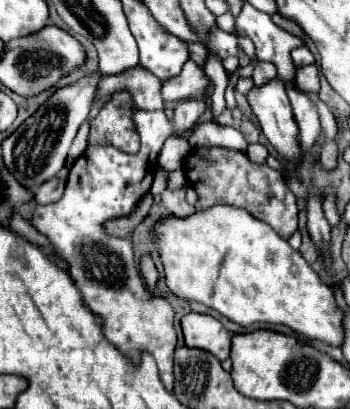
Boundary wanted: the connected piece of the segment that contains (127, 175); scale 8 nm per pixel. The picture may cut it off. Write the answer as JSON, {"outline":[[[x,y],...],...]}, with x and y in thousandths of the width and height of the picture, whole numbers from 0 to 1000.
{"outline":[[[529,242],[500,262],[494,286],[477,286],[466,271],[386,271],[380,291],[403,335],[403,364],[386,379],[357,379],[340,364],[323,364],[317,355],[283,355],[283,359],[249,359],[249,369],[214,394],[214,403],[197,418],[191,433],[191,457],[186,472],[174,482],[174,491],[151,496],[151,501],[106,501],[100,526],[94,526],[94,555],[134,575],[140,589],[151,594],[157,614],[180,628],[180,638],[197,653],[197,667],[220,697],[220,707],[231,711],[237,731],[249,736],[254,756],[277,770],[289,770],[300,800],[294,800],[294,819],[369,878],[397,883],[409,863],[426,863],[443,873],[449,897],[454,897],[454,922],[471,941],[477,956],[494,956],[494,863],[500,863],[500,839],[506,839],[506,814],[494,800],[494,751],[454,726],[431,726],[414,687],[397,667],[397,648],[380,633],[380,604],[374,604],[374,584],[329,584],[311,579],[294,565],[294,545],[317,531],[346,531],[346,526],[369,526],[369,516],[386,506],[386,496],[431,462],[437,447],[437,423],[449,408],[449,379],[471,350],[477,335],[500,330],[500,325],[523,325],[551,315],[557,301],[569,296],[569,286],[586,276],[586,247],[580,242]]]}

